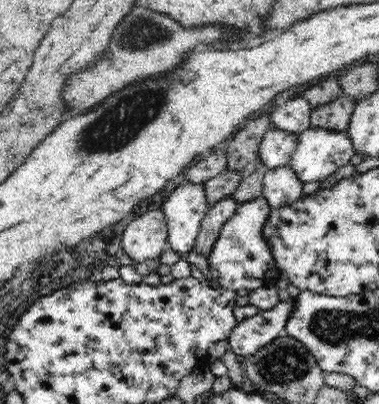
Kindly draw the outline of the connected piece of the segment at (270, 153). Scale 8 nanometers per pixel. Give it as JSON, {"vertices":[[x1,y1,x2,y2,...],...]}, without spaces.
{"vertices":[[272,126,261,140,258,157,269,170,287,166,291,163,298,142,299,136,296,133]]}

